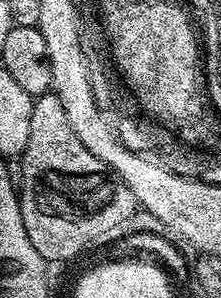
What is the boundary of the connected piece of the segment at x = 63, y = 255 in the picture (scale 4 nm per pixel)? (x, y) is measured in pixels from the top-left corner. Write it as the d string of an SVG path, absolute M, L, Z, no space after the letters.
M50 91L44 93L42 97L36 98L33 103L33 110L31 111L31 135L27 135L27 147L21 152L19 158L19 164L21 164L21 181L19 177L19 196L21 199L21 214L23 215L23 227L27 227L27 239L31 239L31 243L35 246L35 251L39 251L39 255L47 263L53 263L53 261L69 261L72 257L80 255L84 249L92 247L96 241L101 241L108 238L114 233L114 226L125 220L125 217L129 216L132 212L133 200L125 190L124 186L117 185L112 177L109 177L108 170L100 162L94 161L91 156L91 151L83 145L79 136L75 135L75 131L72 130L71 122L67 119L67 114L63 109L63 103L57 98L56 93Z

